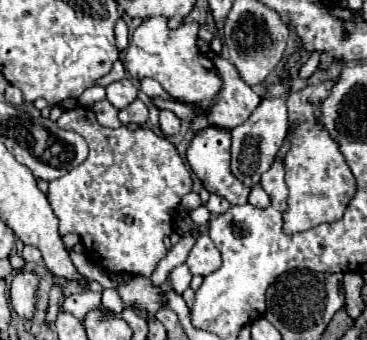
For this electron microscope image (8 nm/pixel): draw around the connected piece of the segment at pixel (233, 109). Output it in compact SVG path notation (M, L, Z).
M216 56L214 64L224 86L216 98L214 108L208 110L206 118L210 126L232 130L248 120L248 116L254 112L262 98L240 80L236 68L226 58Z

